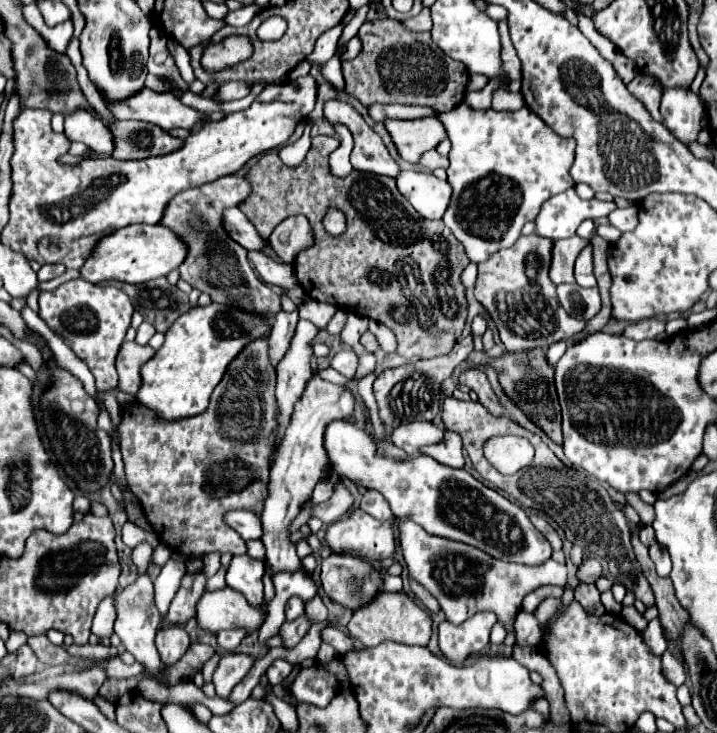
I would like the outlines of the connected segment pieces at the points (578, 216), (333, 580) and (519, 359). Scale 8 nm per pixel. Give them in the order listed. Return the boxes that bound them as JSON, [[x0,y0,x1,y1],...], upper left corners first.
[[535,188,615,240],[321,554,381,610],[491,348,563,444]]

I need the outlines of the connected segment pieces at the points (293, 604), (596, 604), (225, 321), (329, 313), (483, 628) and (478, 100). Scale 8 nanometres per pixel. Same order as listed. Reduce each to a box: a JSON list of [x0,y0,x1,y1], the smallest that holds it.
[[285,598,305,622],[575,584,605,616],[137,302,269,422],[299,300,337,330],[439,612,497,664],[465,78,503,108]]

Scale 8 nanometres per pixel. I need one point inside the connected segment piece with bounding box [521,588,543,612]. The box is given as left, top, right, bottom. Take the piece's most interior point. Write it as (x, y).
(532, 598)

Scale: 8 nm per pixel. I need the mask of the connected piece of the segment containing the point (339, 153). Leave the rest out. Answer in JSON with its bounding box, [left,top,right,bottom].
[329,126,353,178]

